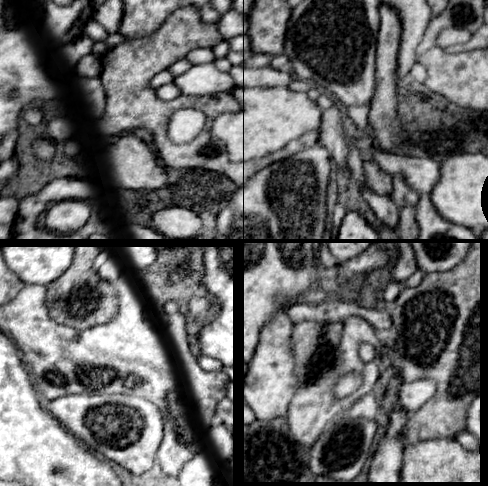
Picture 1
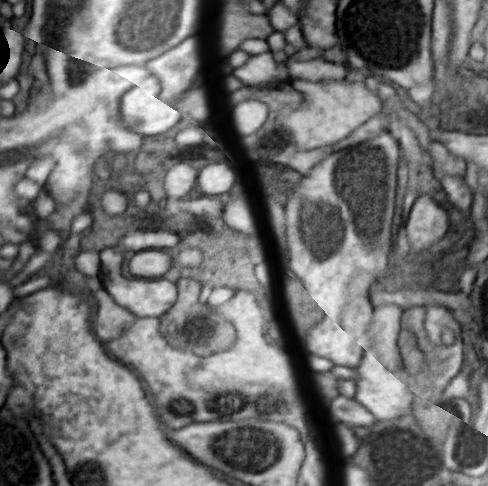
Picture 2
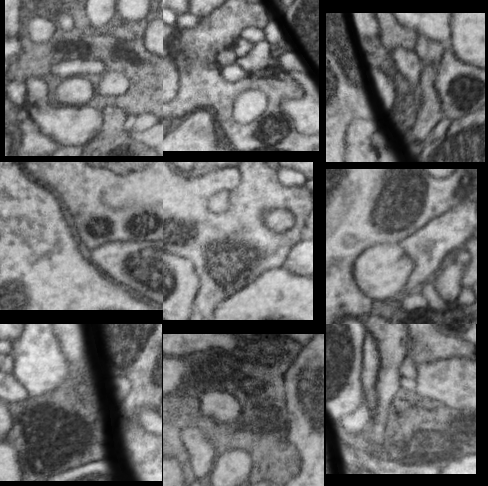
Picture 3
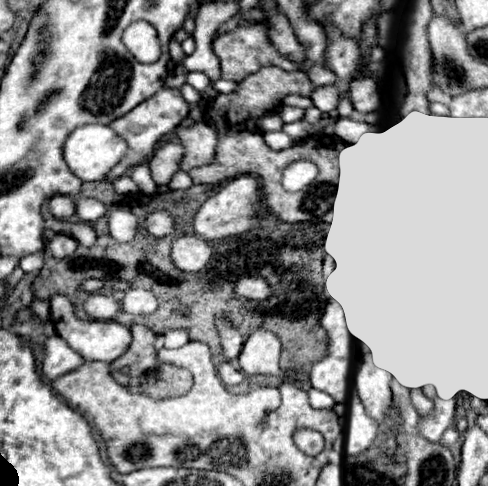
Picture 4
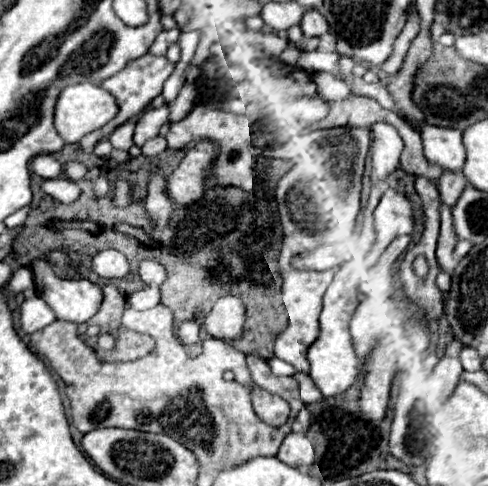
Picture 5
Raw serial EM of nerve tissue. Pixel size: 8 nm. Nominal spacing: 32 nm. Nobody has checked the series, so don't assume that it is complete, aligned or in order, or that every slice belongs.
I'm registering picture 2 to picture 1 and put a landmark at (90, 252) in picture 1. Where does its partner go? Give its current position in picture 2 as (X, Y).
(193, 285)

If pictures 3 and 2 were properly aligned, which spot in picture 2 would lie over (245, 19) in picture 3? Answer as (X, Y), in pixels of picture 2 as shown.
(243, 31)

